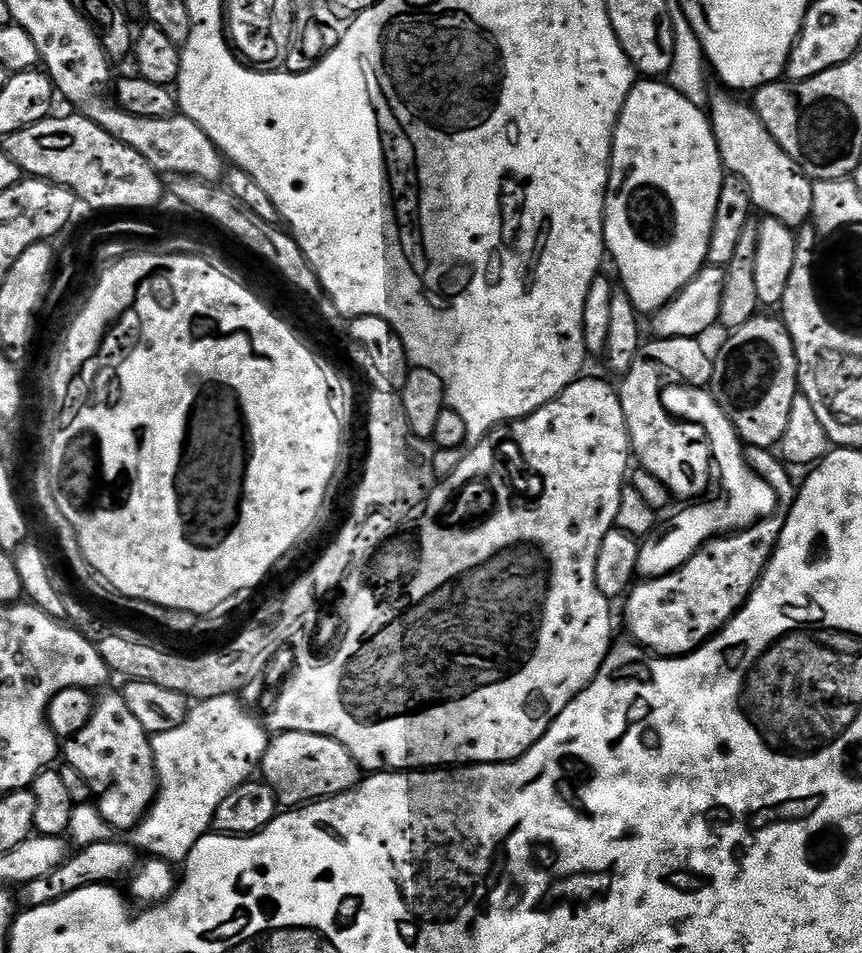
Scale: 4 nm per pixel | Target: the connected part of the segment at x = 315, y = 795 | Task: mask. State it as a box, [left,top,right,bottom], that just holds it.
[262,732,362,806]

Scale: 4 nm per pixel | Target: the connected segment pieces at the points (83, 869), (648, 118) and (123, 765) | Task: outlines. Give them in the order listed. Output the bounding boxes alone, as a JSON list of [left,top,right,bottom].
[[18,838,138,908],[604,78,726,314],[65,691,158,830]]

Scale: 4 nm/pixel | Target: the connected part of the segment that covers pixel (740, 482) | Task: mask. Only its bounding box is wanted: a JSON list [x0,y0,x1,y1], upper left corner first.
[636,383,779,578]

